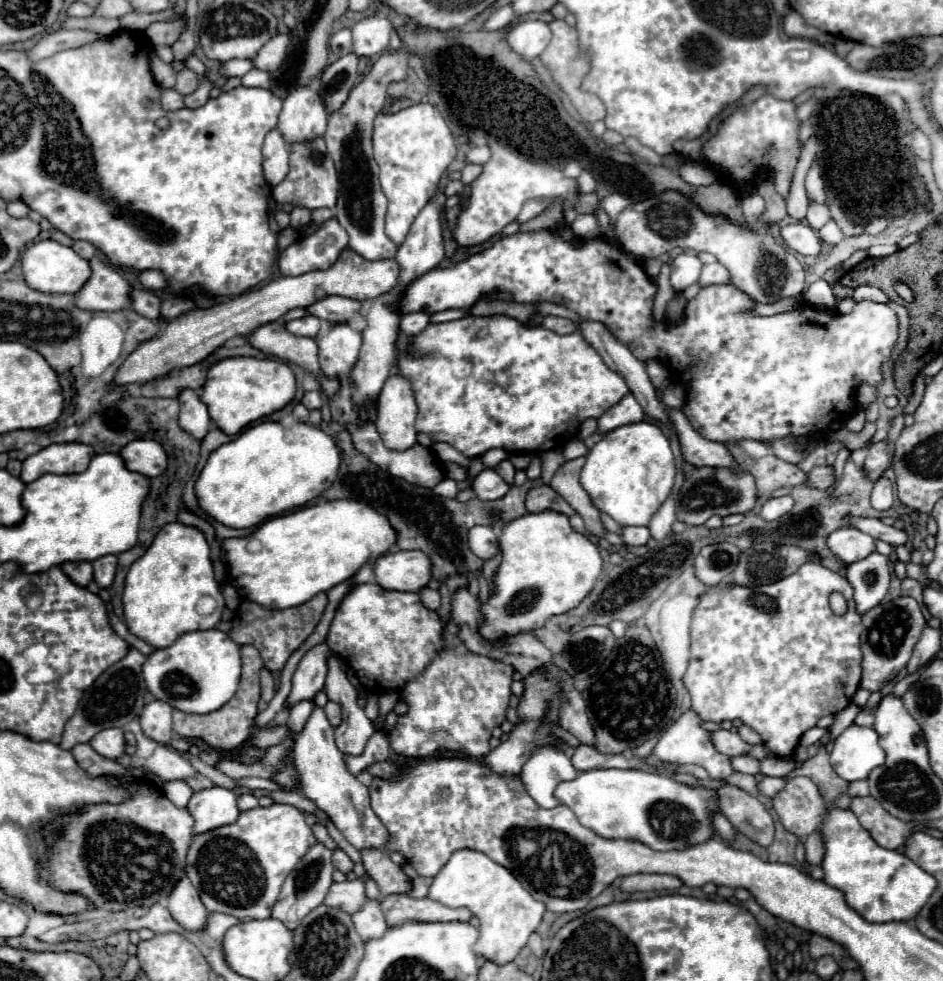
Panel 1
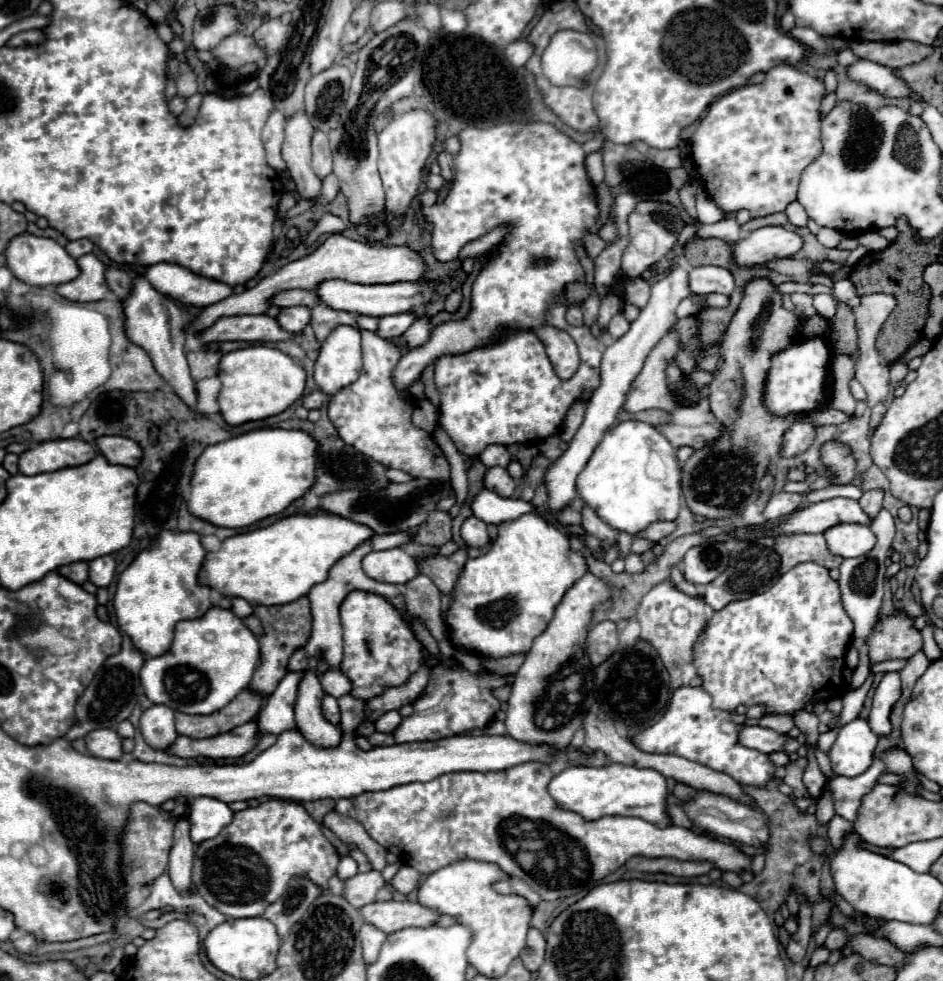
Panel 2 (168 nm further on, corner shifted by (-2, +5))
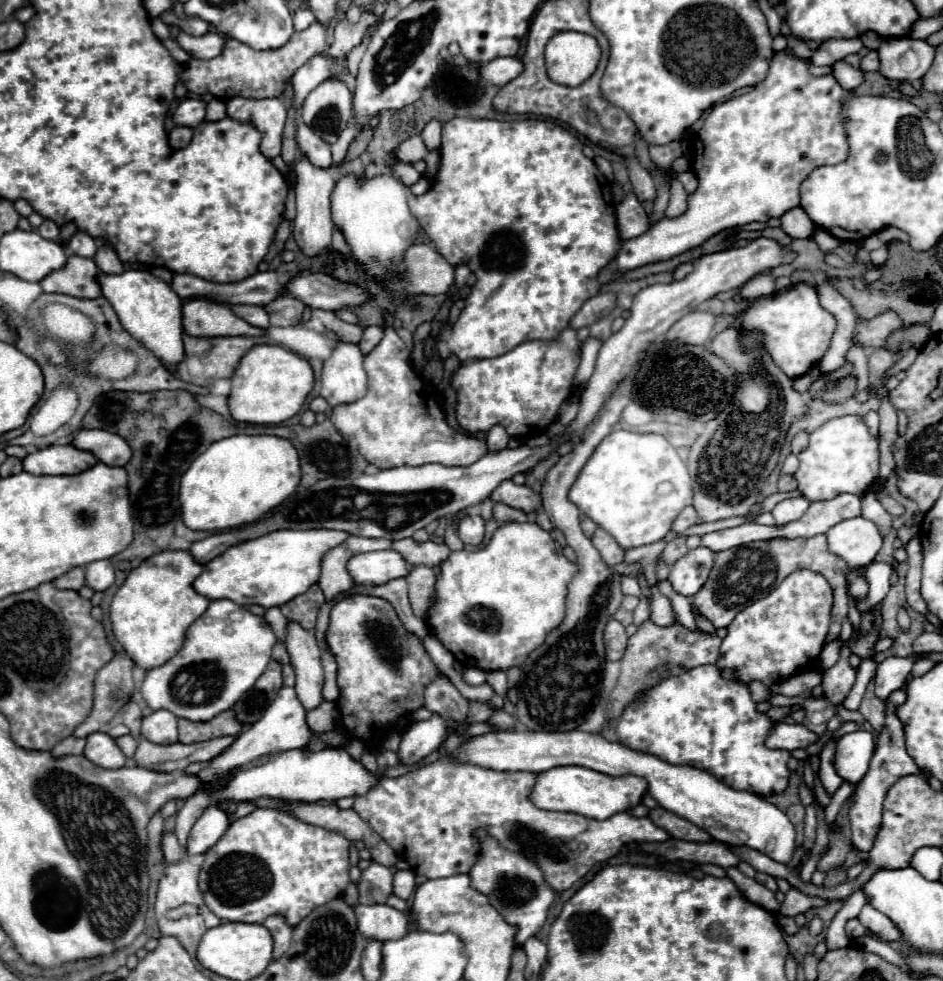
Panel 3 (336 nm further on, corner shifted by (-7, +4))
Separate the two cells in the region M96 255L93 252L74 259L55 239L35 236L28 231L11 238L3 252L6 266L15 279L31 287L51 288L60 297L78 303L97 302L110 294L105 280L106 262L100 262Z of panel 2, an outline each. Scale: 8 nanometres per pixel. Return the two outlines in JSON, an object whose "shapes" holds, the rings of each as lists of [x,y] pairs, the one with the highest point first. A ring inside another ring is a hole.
{"shapes":[[[[25,231],[10,239],[6,245],[3,256],[10,273],[15,279],[21,280],[31,287],[55,288],[58,284],[70,282],[78,277],[79,268],[76,259],[72,258],[65,247],[60,246],[55,239],[35,236]]],[[[96,252],[79,256],[76,259],[79,273],[75,280],[58,284],[53,292],[72,302],[91,303],[107,298],[110,294],[105,280],[106,262],[96,258]]]]}

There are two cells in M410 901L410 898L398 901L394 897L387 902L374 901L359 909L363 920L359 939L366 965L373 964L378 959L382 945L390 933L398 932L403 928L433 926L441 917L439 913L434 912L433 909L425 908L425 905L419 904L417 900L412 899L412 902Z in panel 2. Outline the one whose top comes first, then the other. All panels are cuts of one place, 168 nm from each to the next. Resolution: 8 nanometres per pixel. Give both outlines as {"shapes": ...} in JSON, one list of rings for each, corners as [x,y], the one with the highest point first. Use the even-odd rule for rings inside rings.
{"shapes":[[[[396,897],[387,902],[374,901],[359,909],[363,923],[371,924],[384,934],[398,932],[403,928],[433,926],[441,915],[425,908],[417,900],[407,898],[398,901]]],[[[363,923],[359,933],[359,939],[362,948],[362,956],[366,965],[373,964],[378,959],[380,950],[387,934],[382,930],[378,930],[371,924]]]]}

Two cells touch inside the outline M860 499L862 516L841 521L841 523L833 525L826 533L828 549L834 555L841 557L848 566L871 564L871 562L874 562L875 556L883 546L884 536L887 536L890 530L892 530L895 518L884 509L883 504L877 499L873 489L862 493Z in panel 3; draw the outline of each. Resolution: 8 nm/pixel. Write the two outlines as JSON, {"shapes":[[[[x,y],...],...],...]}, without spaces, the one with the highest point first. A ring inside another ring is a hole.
{"shapes":[[[[868,490],[866,493],[860,495],[862,504],[862,516],[864,519],[868,519],[875,523],[877,529],[879,529],[881,536],[887,536],[890,530],[892,530],[892,524],[894,516],[884,509],[883,504],[877,495],[875,495],[874,490]]],[[[863,516],[833,525],[826,537],[830,552],[841,557],[848,566],[874,562],[884,541],[875,523]]]]}

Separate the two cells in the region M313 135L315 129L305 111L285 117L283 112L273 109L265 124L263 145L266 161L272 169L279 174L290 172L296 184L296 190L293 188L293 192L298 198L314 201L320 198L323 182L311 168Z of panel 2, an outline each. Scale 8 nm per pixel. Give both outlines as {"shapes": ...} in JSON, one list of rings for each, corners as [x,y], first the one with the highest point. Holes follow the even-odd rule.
{"shapes":[[[[273,109],[268,115],[264,129],[264,149],[267,163],[275,172],[284,174],[286,162],[282,157],[283,140],[285,139],[285,123],[287,117],[284,113]]],[[[305,111],[287,117],[285,123],[285,139],[281,150],[286,162],[286,174],[290,172],[298,198],[317,200],[322,192],[322,179],[311,168],[313,157],[312,143],[315,129]]]]}

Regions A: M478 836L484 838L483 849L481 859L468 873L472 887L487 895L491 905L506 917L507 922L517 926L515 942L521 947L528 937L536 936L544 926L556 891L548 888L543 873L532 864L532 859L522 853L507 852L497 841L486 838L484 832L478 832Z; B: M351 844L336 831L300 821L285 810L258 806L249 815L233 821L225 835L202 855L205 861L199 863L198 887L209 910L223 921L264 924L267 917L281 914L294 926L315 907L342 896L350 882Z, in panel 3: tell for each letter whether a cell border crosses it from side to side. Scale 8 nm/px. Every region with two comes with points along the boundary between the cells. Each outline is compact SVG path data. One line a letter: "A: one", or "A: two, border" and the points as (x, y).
A: one
B: one

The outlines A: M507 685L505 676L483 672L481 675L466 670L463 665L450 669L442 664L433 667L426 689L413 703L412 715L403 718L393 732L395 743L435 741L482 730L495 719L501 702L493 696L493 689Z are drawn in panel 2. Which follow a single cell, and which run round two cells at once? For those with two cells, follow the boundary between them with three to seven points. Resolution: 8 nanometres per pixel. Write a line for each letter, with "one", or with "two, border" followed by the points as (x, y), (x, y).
A: one

